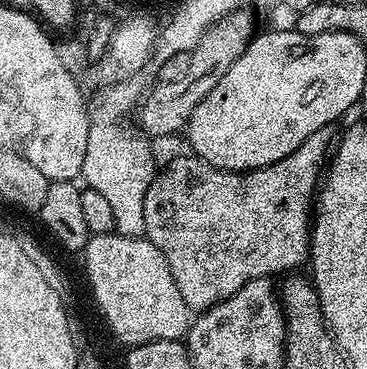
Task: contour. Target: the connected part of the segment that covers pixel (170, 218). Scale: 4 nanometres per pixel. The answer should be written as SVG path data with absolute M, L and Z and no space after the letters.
M341 110L335 112L334 114L330 114L330 118L326 118L321 124L318 126L314 126L310 131L302 136L302 138L298 138L298 142L287 152L284 157L282 157L278 162L274 162L270 166L266 166L265 168L257 168L254 172L246 172L243 174L237 174L234 172L223 172L222 170L218 170L217 168L210 167L209 164L205 164L203 160L197 158L195 155L187 154L188 156L183 156L180 152L172 152L169 156L161 155L159 159L156 161L156 165L154 166L154 170L150 174L150 178L146 178L146 190L142 192L142 218L144 219L144 232L157 244L162 250L162 254L166 258L166 266L170 266L170 274L174 274L174 282L178 282L178 290L182 290L182 298L186 298L186 306L189 310L192 311L193 317L203 318L207 316L208 312L214 308L214 306L218 306L221 302L223 302L226 298L230 298L234 295L238 290L242 290L242 286L246 286L246 282L250 282L250 278L254 278L254 274L258 274L259 272L271 272L273 270L285 270L284 268L288 268L291 264L304 264L313 259L314 256L314 211L318 206L318 199L322 194L322 187L326 182L326 175L330 170L330 163L332 162L334 155L336 154L338 145L344 138L344 134L348 130L348 118L350 122L350 116L347 111Z

